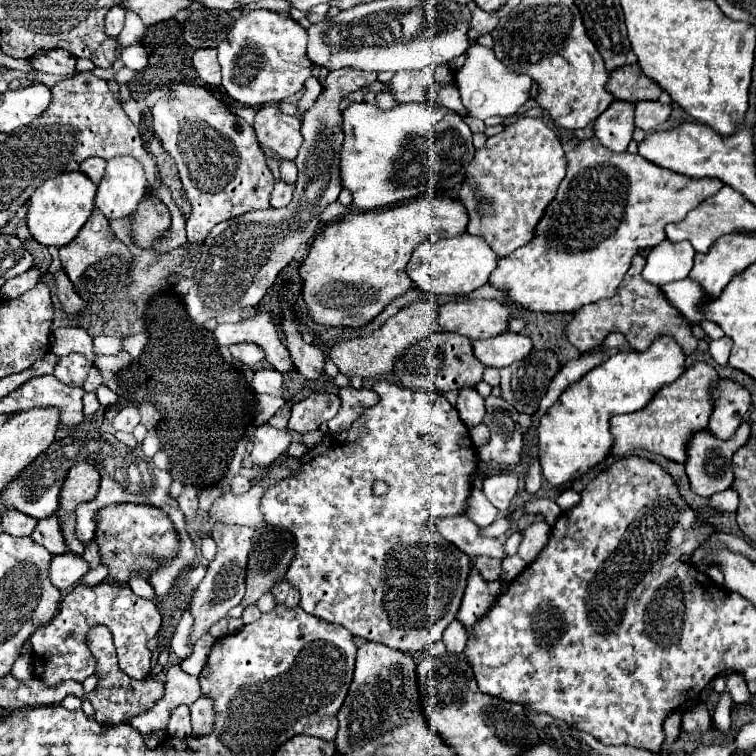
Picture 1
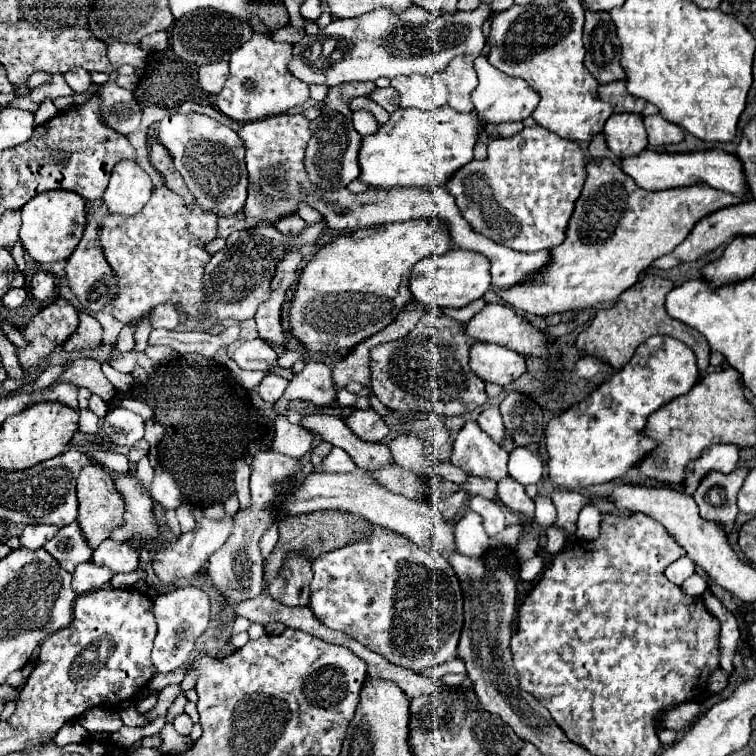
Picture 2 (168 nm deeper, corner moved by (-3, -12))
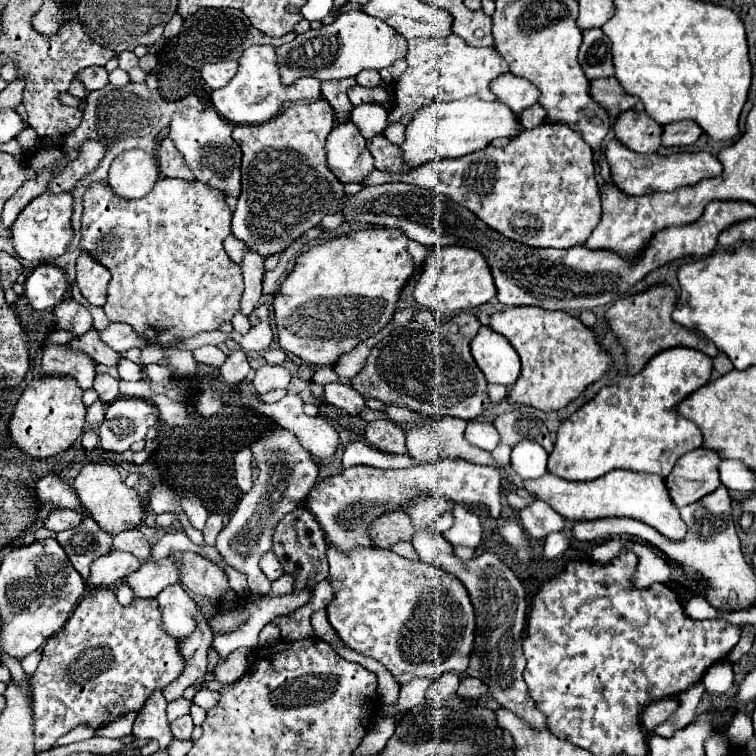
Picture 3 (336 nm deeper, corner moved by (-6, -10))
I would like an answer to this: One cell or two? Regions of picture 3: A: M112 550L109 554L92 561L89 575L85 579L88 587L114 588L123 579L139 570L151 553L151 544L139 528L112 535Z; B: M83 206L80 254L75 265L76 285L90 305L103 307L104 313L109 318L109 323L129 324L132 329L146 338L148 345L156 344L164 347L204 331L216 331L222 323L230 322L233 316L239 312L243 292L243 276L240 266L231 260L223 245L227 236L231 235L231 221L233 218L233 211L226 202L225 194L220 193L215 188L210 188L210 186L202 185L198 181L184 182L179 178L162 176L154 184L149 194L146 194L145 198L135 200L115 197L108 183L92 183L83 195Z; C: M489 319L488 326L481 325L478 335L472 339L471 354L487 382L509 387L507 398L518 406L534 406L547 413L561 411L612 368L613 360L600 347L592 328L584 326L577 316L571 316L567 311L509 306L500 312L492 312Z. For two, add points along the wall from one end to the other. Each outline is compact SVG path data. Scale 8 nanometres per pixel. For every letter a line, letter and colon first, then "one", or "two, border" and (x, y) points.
A: two, border (112, 550), (127, 551), (140, 561)
B: two, border (80, 251), (87, 251), (111, 274), (107, 285), (106, 301), (103, 306)
C: two, border (487, 326), (500, 333), (519, 357), (520, 373), (517, 380), (509, 387)

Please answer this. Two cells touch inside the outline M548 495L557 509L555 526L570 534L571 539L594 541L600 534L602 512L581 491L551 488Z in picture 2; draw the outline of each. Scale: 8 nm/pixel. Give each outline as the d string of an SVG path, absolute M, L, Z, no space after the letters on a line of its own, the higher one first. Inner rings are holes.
M556 487L551 488L550 491L553 492L548 492L548 495L557 509L554 525L568 532L571 539L575 538L578 516L583 507L592 502L592 499L581 491Z
M589 503L583 507L578 516L576 539L583 541L594 541L600 534L600 525L602 521L602 512Z

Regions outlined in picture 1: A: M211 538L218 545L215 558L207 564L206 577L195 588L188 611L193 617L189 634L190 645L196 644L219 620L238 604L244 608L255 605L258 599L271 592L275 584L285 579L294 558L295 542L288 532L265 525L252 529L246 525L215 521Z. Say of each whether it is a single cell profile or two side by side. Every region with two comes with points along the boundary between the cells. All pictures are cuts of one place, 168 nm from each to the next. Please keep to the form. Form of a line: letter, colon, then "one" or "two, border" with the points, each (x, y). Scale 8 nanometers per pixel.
A: two, border (255, 529), (250, 540), (244, 592), (240, 603)

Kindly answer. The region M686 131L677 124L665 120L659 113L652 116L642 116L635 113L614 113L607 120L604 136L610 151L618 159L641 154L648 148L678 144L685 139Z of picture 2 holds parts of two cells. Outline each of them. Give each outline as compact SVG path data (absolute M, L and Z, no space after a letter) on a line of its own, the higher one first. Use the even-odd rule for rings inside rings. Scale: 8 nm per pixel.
M612 114L605 123L604 136L610 151L618 159L637 156L650 148L641 114Z
M659 113L646 116L644 118L644 126L650 148L678 144L685 139L686 131L684 131L684 128L665 120Z

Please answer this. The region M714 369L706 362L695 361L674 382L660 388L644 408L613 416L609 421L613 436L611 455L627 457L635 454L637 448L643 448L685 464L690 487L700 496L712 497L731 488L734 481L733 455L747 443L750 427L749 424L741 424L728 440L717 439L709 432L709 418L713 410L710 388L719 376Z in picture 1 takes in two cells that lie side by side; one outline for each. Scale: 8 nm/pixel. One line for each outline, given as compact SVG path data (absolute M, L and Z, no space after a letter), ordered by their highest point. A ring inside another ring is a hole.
M695 361L689 368L684 369L683 374L674 382L660 388L644 408L613 416L609 421L613 436L611 455L627 457L635 454L637 448L643 448L673 462L685 464L687 444L691 436L708 429L709 426L713 410L710 388L719 376L714 369L706 362Z
M741 424L735 435L728 440L717 439L716 436L712 435L712 432L709 432L709 429L698 431L691 436L686 449L685 472L689 478L692 491L700 496L712 497L717 492L731 488L732 481L734 481L734 473L732 471L733 455L738 448L747 443L749 431L749 424Z

